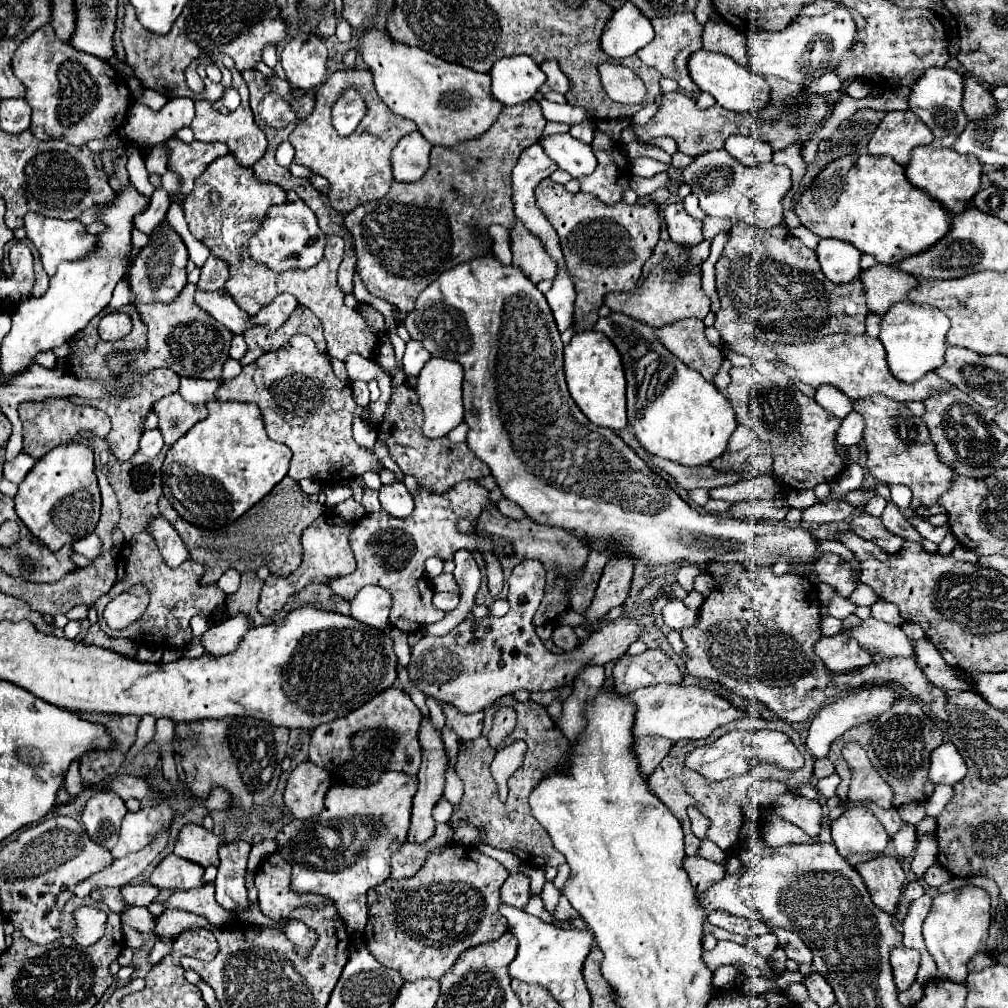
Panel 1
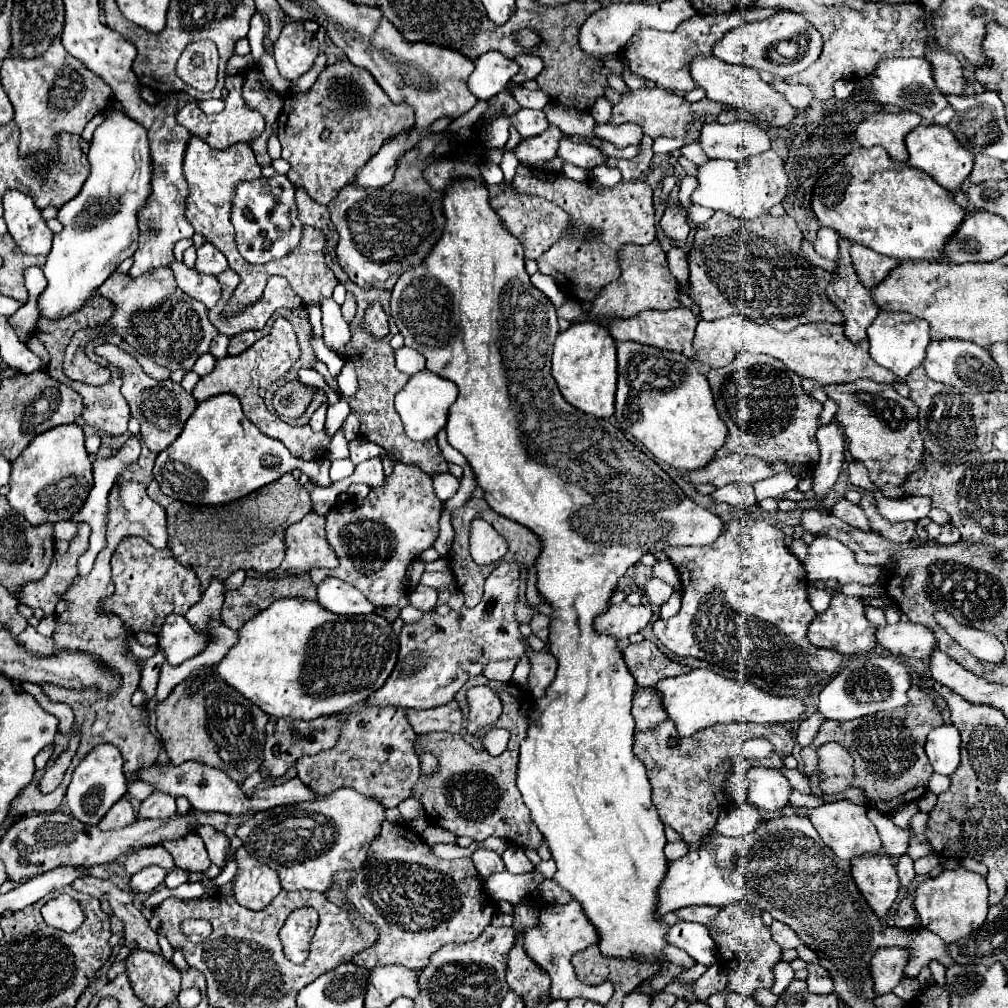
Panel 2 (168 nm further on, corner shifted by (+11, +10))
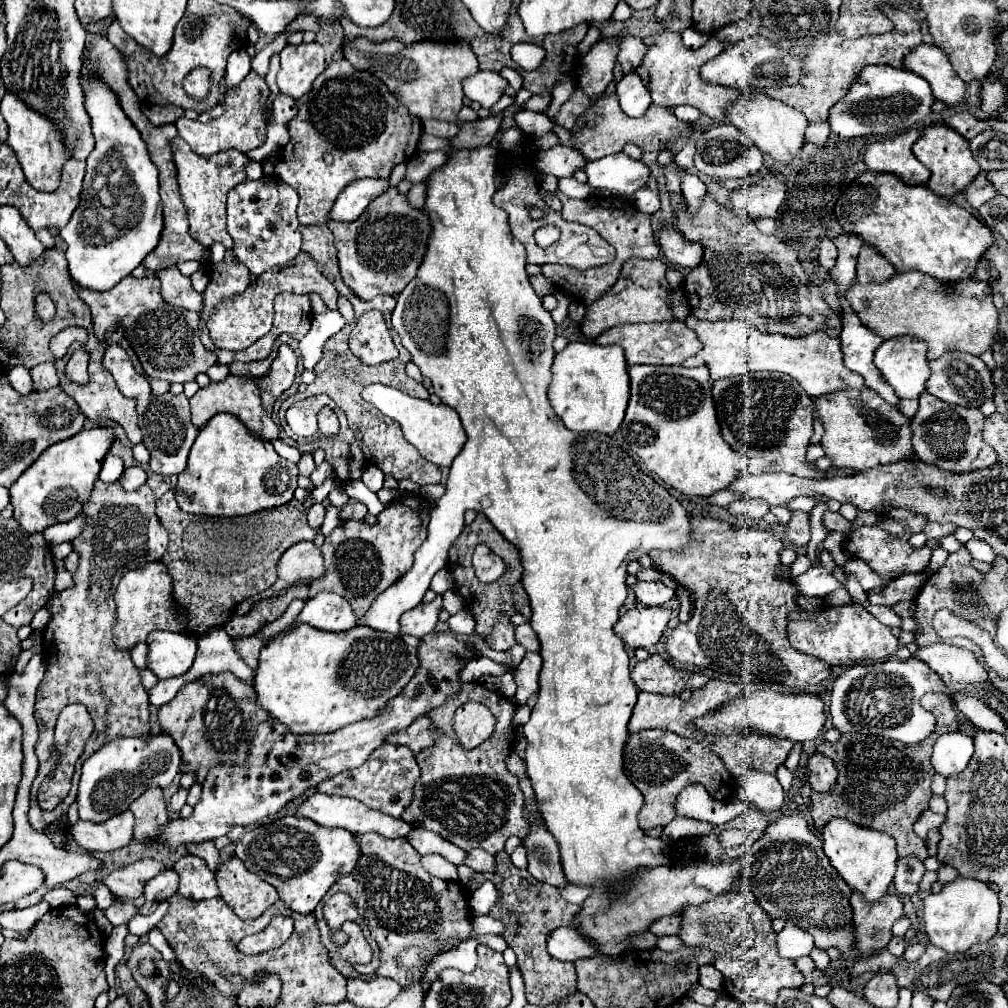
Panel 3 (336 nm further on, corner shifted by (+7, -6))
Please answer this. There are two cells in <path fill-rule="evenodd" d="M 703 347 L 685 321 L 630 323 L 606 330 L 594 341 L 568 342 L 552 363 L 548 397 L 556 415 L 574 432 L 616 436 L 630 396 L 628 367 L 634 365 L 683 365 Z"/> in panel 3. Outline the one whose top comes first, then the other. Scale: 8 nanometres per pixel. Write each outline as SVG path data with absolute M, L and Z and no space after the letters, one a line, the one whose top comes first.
M685 321L630 323L606 330L593 341L598 345L618 345L624 349L627 367L634 365L683 365L703 347Z
M592 340L568 342L552 363L548 397L556 415L574 432L616 436L630 396L630 377L625 352L618 345L598 345Z

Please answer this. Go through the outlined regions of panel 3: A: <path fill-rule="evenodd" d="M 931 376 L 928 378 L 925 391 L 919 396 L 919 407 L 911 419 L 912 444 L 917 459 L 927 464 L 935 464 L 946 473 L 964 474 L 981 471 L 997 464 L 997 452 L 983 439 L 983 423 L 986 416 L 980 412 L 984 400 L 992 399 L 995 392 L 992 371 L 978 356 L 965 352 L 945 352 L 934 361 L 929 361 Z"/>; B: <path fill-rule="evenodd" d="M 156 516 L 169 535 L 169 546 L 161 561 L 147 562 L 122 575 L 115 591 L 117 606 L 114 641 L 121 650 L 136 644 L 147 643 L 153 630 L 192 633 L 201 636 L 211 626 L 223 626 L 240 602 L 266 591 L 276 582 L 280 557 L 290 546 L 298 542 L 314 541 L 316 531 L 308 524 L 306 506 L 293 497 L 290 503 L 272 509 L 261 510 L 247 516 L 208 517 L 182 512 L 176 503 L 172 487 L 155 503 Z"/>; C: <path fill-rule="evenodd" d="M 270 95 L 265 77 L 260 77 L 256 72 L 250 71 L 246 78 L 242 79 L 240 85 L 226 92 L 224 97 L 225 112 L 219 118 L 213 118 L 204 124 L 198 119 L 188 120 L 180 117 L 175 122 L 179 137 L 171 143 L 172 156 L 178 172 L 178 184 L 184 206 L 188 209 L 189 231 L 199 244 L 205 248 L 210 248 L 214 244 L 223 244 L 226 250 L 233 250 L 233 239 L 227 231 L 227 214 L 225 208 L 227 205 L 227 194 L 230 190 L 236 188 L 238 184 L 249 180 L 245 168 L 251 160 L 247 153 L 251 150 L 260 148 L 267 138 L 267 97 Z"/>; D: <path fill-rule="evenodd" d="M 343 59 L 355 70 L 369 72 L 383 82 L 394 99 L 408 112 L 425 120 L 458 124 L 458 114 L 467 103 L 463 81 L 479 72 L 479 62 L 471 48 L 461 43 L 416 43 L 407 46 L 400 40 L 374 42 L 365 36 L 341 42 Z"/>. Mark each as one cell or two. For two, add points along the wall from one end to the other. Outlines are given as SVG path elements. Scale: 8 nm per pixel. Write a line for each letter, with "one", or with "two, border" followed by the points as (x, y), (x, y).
A: two, border (925, 391), (947, 403), (978, 407)
B: two, border (161, 560), (172, 580), (174, 599), (188, 612), (187, 623), (189, 632)
C: two, border (178, 137), (181, 137), (199, 155), (209, 156), (214, 152), (232, 148), (246, 154)
D: one

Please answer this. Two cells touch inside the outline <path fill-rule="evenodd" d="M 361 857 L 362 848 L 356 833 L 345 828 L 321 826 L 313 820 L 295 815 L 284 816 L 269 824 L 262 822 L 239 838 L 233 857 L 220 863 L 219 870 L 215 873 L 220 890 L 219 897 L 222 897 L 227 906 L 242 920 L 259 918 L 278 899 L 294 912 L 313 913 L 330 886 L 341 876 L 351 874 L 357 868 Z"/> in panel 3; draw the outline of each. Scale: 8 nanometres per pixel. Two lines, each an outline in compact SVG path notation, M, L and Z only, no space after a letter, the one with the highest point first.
M290 815L269 824L256 824L254 830L245 832L237 841L235 856L250 872L272 884L287 908L309 914L334 882L357 868L362 848L354 832L342 827L321 826L313 820Z
M235 855L222 861L215 874L219 897L242 920L259 918L279 899L276 888L250 872Z

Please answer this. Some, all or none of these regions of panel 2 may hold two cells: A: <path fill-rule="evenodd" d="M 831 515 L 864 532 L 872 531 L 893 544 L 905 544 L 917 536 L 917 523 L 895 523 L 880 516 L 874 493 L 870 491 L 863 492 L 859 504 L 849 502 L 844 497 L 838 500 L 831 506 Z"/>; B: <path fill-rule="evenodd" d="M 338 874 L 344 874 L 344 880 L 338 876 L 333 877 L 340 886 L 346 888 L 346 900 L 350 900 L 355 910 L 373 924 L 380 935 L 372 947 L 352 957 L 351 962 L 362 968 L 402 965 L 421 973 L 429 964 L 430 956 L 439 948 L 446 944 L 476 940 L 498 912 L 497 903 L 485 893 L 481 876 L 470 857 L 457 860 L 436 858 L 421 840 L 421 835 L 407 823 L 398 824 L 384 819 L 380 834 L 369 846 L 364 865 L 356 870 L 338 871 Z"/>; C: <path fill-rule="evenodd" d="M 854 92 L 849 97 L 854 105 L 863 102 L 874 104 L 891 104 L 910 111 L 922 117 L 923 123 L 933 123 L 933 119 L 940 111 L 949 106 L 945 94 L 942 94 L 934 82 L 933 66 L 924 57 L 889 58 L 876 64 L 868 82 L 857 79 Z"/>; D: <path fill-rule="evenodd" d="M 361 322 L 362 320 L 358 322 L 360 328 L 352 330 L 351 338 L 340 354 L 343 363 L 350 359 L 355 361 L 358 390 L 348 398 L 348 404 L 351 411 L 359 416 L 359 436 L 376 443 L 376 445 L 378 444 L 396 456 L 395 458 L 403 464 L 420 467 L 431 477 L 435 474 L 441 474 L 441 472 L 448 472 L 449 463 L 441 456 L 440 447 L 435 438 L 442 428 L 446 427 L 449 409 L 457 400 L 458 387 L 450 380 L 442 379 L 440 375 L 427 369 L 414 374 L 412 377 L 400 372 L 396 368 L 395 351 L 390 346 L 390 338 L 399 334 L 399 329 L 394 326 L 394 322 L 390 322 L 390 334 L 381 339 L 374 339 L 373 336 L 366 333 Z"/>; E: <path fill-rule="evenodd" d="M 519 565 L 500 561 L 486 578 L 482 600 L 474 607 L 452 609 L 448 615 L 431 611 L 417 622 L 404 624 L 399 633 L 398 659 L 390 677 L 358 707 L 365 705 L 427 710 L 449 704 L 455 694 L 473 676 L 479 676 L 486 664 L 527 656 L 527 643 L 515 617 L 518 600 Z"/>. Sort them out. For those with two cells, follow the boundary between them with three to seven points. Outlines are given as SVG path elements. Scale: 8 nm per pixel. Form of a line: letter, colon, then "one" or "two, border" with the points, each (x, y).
A: two, border (856, 504), (861, 508), (871, 530)
B: one
C: one
D: two, border (411, 377), (393, 396), (395, 411), (399, 415), (403, 431), (410, 438), (434, 438)
E: one

